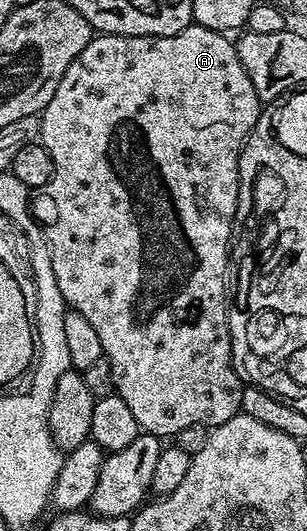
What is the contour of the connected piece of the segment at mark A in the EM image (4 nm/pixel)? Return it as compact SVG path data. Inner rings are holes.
M196 24L183 28L181 34L175 36L119 36L118 34L97 34L71 60L67 72L59 80L59 88L55 88L55 96L45 105L39 117L41 120L40 143L51 152L53 161L53 175L48 184L43 188L43 192L38 193L31 202L31 213L42 227L43 237L49 248L51 264L55 272L55 280L59 284L59 292L63 296L66 307L75 312L79 312L90 321L95 327L95 332L99 336L99 344L103 344L103 357L111 364L113 373L113 388L115 393L127 403L127 408L135 415L135 420L141 425L142 431L147 434L154 434L156 438L162 440L172 439L183 428L192 426L204 426L212 428L231 420L238 414L241 408L241 392L243 389L242 379L239 377L237 368L233 364L233 344L229 336L229 318L225 314L225 273L229 270L229 237L235 234L235 212L237 211L237 197L239 196L239 160L241 159L241 149L245 147L245 141L249 139L249 133L255 128L263 109L261 97L255 92L255 84L251 84L251 76L243 68L243 64L237 55L237 47L232 41L228 42L226 35L220 30L208 30Z

